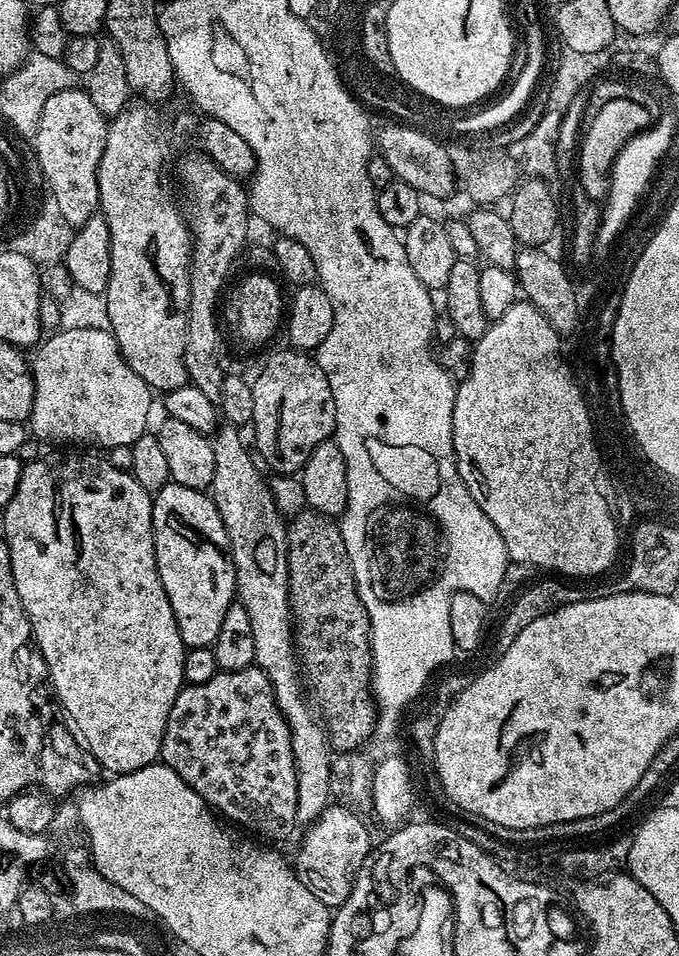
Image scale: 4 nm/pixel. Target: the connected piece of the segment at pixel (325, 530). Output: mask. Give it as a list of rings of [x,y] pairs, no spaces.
[[[305,510],[291,517],[286,527],[288,601],[292,607],[296,655],[300,658],[302,679],[307,695],[328,732],[333,749],[337,753],[352,754],[361,746],[367,745],[378,728],[378,709],[372,694],[372,624],[368,621],[368,611],[356,589],[354,570],[339,523],[321,512]]]

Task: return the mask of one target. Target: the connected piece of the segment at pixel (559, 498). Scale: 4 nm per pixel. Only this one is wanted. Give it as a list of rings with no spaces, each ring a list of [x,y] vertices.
[[[517,302],[502,314],[502,318],[491,321],[488,329],[484,331],[484,337],[475,341],[472,349],[472,369],[470,378],[459,381],[454,402],[454,422],[452,423],[452,437],[454,438],[454,450],[456,451],[456,469],[466,482],[466,490],[470,490],[470,498],[478,502],[482,514],[494,522],[494,530],[502,534],[502,542],[508,551],[509,561],[513,564],[530,564],[533,569],[549,568],[549,573],[566,576],[596,576],[604,572],[608,567],[613,567],[617,560],[612,556],[613,552],[613,528],[612,521],[608,519],[608,512],[597,496],[595,488],[592,488],[592,475],[594,469],[593,447],[589,439],[588,420],[585,419],[584,408],[581,408],[580,398],[577,395],[577,382],[569,379],[573,369],[560,357],[561,337],[552,329],[550,322],[541,314],[535,306],[527,302]]]

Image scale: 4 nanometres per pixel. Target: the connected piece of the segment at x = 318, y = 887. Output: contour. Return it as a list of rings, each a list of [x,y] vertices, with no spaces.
[[[329,806],[303,829],[304,841],[294,859],[296,877],[330,910],[341,908],[350,898],[356,871],[370,851],[368,828],[348,808]]]

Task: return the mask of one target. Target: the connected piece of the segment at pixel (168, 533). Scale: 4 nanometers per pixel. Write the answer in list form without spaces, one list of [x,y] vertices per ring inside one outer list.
[[[169,482],[161,492],[155,493],[152,502],[152,534],[156,538],[158,574],[162,578],[166,598],[170,598],[185,649],[207,648],[218,638],[222,618],[226,618],[226,610],[236,596],[236,571],[228,555],[226,526],[222,526],[222,518],[211,495],[198,488]]]

